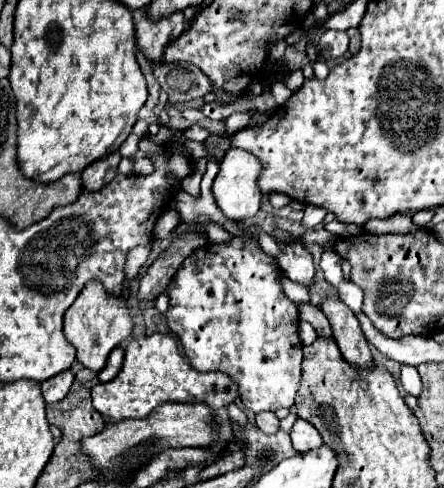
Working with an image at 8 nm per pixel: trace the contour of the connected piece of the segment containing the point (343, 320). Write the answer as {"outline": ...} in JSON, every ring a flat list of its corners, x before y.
{"outline":[[327,296,321,302,321,310,333,328,333,338,343,358,355,368,371,368,373,358,369,352,369,342,363,338,363,330,355,314,337,296]]}

